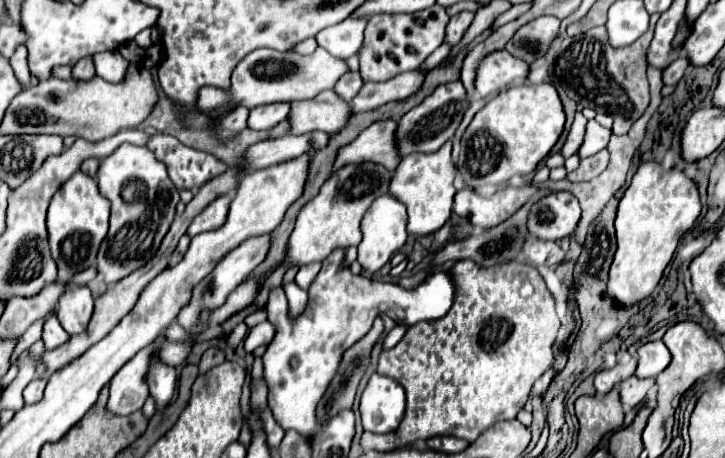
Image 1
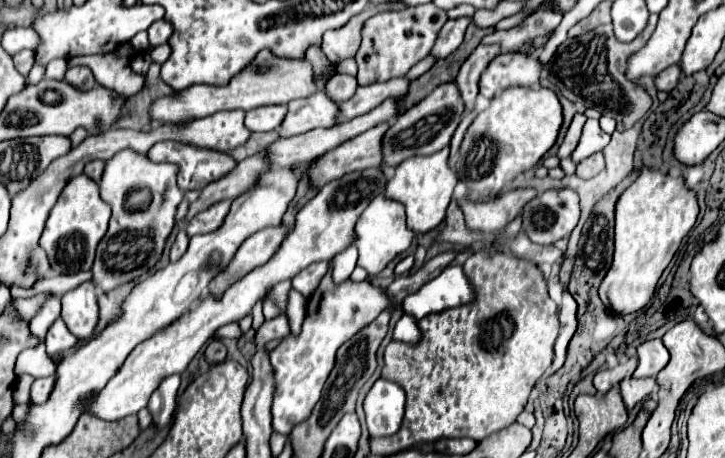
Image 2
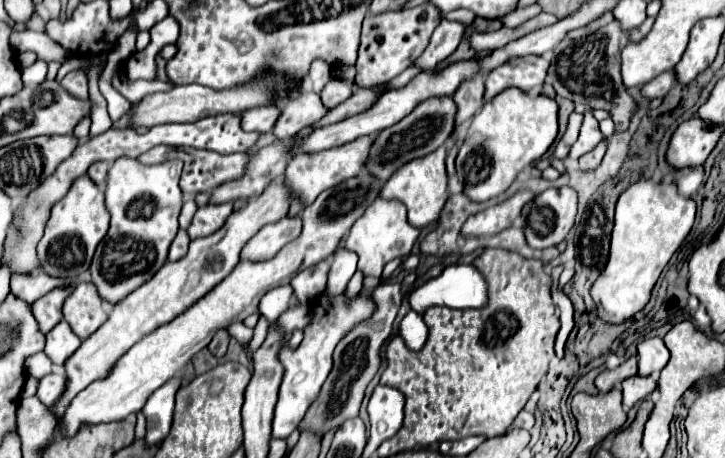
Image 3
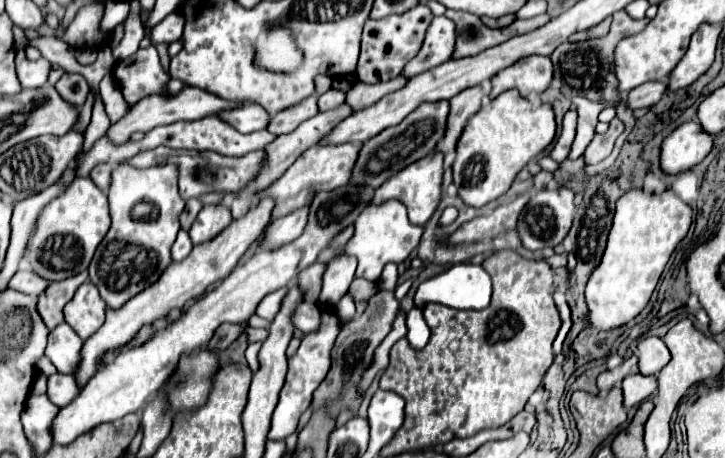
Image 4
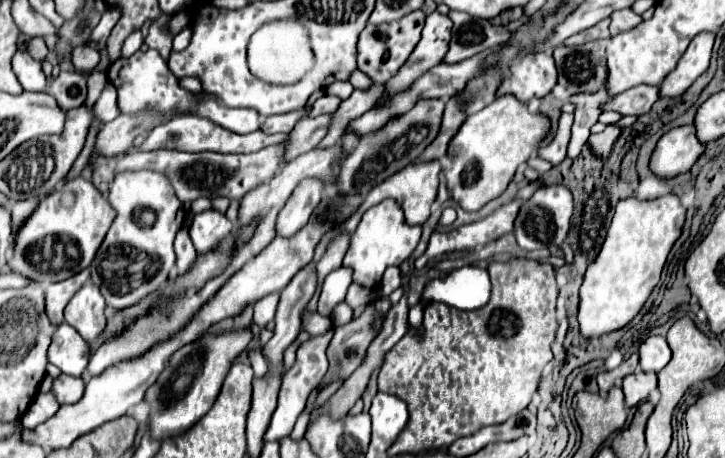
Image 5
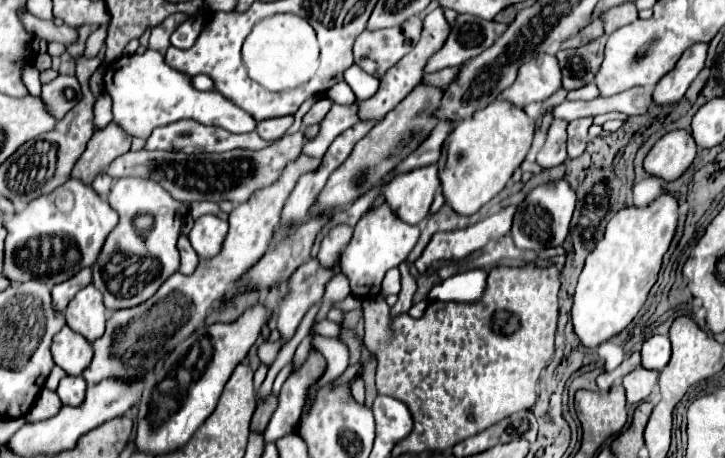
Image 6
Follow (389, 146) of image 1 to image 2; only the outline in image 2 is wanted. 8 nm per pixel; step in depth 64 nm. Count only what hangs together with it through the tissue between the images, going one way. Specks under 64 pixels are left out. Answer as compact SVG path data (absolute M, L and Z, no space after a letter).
M376 126L374 130L368 130L366 134L360 134L358 138L352 138L350 142L328 150L320 158L304 164L294 164L292 168L298 178L308 176L310 186L314 190L320 190L328 182L338 180L344 174L376 166L378 158L382 158L378 154L378 142L382 142L382 134L386 130L386 126Z

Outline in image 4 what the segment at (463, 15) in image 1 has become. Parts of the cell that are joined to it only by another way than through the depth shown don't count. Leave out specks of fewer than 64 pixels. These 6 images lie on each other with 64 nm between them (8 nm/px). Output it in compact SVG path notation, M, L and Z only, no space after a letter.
M434 16L426 30L422 48L404 66L402 76L406 80L410 80L416 74L422 74L422 72L450 60L452 52L454 52L454 22L448 20L446 16Z

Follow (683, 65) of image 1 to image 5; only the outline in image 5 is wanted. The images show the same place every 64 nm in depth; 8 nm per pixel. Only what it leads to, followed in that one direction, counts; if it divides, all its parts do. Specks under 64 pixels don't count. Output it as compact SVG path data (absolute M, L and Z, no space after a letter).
M642 84L642 86L634 86L634 88L614 96L614 98L610 98L600 108L602 108L602 112L614 110L614 112L618 112L622 116L642 116L642 114L646 114L652 108L652 104L658 98L660 96L658 96L658 88L656 86Z

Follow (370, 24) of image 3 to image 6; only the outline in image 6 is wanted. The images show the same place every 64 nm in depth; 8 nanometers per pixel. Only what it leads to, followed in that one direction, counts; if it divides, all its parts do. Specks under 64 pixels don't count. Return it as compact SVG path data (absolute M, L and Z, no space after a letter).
M418 16L410 18L404 22L404 26L392 26L392 28L384 28L384 30L364 30L358 38L356 38L356 44L354 44L354 60L356 64L366 70L368 74L376 76L376 78L382 78L382 74L394 66L402 56L406 56L420 40L420 34L422 34L422 20Z

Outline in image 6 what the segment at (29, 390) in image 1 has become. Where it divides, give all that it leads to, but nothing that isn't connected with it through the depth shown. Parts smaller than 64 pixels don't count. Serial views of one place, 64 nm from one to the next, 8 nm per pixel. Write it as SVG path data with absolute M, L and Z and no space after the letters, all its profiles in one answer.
M66 376L62 378L56 394L60 396L62 404L80 406L86 398L86 380L82 376Z

